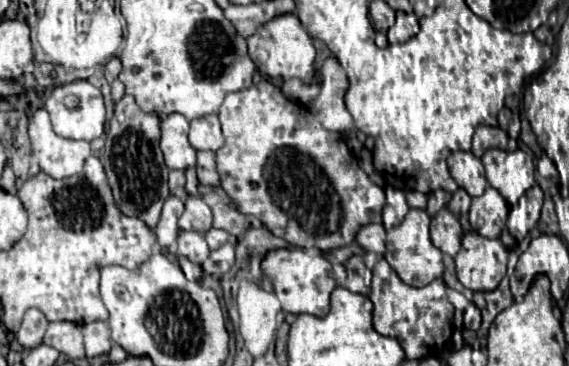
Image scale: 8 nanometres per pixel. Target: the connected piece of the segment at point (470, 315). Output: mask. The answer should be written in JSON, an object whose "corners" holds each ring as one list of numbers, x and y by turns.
{"corners":[[470,303,464,311,464,327,466,329,472,329,472,331,478,331,480,329,480,311,474,303]]}

